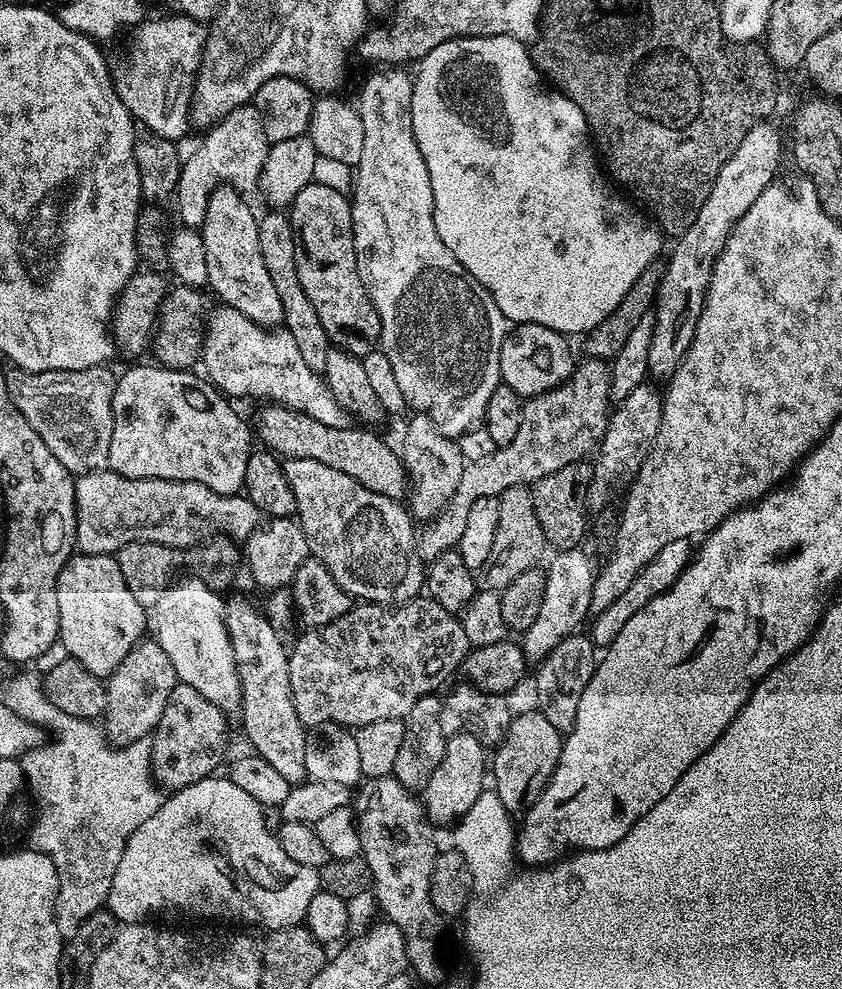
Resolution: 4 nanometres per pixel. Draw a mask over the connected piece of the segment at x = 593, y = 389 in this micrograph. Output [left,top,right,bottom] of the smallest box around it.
[416,367,611,562]

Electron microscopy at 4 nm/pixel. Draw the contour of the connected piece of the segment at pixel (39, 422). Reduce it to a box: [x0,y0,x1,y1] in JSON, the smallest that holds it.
[3,366,118,473]

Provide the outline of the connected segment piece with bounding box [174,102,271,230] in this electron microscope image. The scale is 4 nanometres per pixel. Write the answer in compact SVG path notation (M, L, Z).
M249 102L230 111L213 125L192 154L181 163L179 182L174 193L178 214L185 227L197 229L204 223L211 193L221 184L227 184L241 194L255 193L259 187L271 144L263 129L262 116L255 103Z

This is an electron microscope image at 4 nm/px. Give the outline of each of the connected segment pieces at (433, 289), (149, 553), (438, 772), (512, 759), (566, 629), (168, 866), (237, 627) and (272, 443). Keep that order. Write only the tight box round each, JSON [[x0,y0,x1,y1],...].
[[350,66,506,438],[115,538,242,606],[422,734,486,825],[490,710,562,814],[520,549,595,664],[106,774,321,930],[224,596,306,786],[254,402,410,501]]

